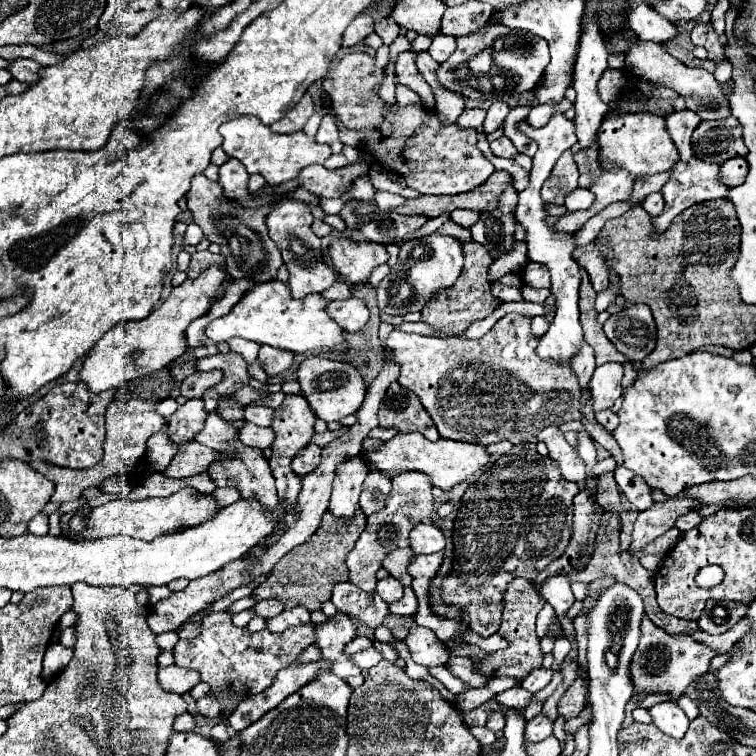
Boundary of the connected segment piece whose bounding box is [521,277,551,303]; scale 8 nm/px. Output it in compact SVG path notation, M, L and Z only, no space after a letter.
M521 277L521 295L523 295L523 301L531 301L531 303L543 303L551 291L549 289L533 289L523 277Z

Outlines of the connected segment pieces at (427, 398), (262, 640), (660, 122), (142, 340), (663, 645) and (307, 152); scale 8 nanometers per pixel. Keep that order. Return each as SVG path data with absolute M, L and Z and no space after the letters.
M509 313L503 319L499 319L491 331L485 333L485 337L477 341L465 341L459 337L423 337L417 333L405 333L399 329L393 329L385 343L381 345L381 351L385 357L391 357L395 363L399 363L401 371L397 381L407 387L409 391L417 393L423 407L435 421L439 435L443 439L453 441L467 441L467 443L479 443L489 445L497 441L511 441L517 443L539 443L543 441L549 447L549 455L553 461L559 463L561 475L567 481L585 481L585 467L579 455L575 455L575 447L571 447L563 433L559 431L561 423L581 419L579 413L579 381L575 379L575 373L571 367L563 367L557 363L547 363L535 355L535 349L539 345L539 339L531 333L531 317L525 317L521 313Z
M211 613L207 619L203 619L201 625L201 635L187 641L181 639L173 653L175 653L175 663L179 667L195 669L201 675L201 681L211 687L211 695L215 695L221 701L221 713L227 711L227 703L235 699L235 707L239 701L257 695L271 687L275 675L287 667L287 663L295 661L297 655L315 643L315 623L291 627L287 631L271 633L267 629L259 633L251 633L247 627L235 627L229 613Z
M619 113L603 119L599 129L599 147L601 147L601 163L607 169L623 167L631 175L655 175L671 169L679 161L679 151L675 151L675 143L671 135L667 135L665 119L651 113Z
M211 265L197 279L185 279L179 287L173 287L173 291L163 301L163 305L151 311L145 319L125 321L111 327L89 351L85 365L79 373L81 381L87 383L91 391L99 393L99 391L117 387L123 381L133 381L157 369L163 369L167 363L183 355L187 349L187 343L185 343L187 325L193 319L209 313L211 305L215 303L215 295L221 283L227 279L227 275L229 273L221 265Z
M641 619L641 641L633 655L631 663L631 679L635 683L635 689L645 689L651 693L671 693L673 699L679 699L685 687L699 675L709 671L711 659L717 653L711 651L705 643L699 643L691 637L673 637L665 631L659 631L651 623L651 619Z
M239 117L233 121L227 121L219 127L219 133L223 135L223 151L229 157L235 157L243 163L247 173L259 173L267 179L267 185L281 185L285 181L291 181L299 175L299 171L313 163L323 163L331 155L331 147L321 145L315 141L315 137L307 137L303 131L295 133L273 133L267 125L259 123L255 117Z

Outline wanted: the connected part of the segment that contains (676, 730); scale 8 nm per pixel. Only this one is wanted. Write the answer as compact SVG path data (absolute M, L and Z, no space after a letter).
M669 701L669 703L659 703L655 707L649 709L651 717L653 717L653 723L667 735L679 739L687 733L687 727L689 727L689 719L687 715L679 709L677 703Z

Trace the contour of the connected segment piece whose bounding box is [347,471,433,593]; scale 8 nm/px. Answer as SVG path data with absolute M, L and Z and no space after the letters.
M417 471L401 473L393 479L393 489L387 497L385 509L377 511L375 515L367 517L367 527L357 539L355 547L347 555L347 569L349 569L349 581L363 591L371 593L375 591L377 579L375 573L381 569L381 559L395 551L397 547L409 547L409 531L421 523L425 517L433 513L433 495L431 495L431 479L427 475L421 475Z

